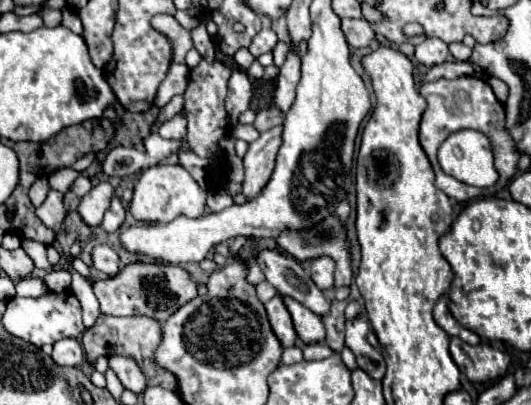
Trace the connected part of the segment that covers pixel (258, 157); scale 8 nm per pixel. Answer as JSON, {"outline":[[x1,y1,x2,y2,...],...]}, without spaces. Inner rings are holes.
{"outline":[[274,126,260,134,258,140,254,140,244,156,244,194,246,198,254,198,264,188,264,182,268,182,272,170,276,152,282,144,282,126]]}

